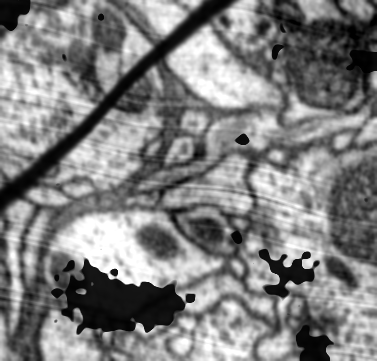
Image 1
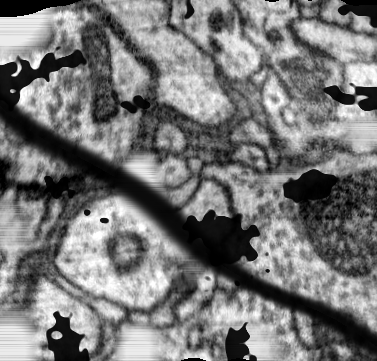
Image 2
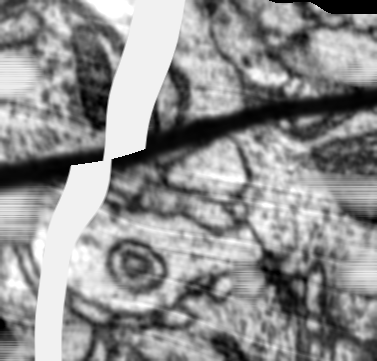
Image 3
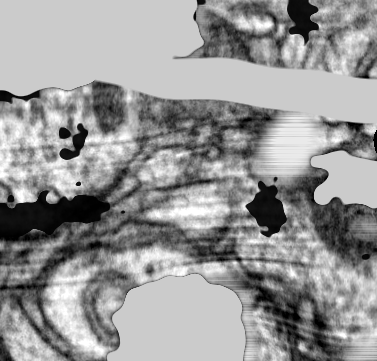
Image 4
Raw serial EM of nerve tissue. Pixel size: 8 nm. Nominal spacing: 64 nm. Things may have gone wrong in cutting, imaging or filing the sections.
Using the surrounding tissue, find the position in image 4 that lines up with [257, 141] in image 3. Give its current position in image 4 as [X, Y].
[251, 177]

